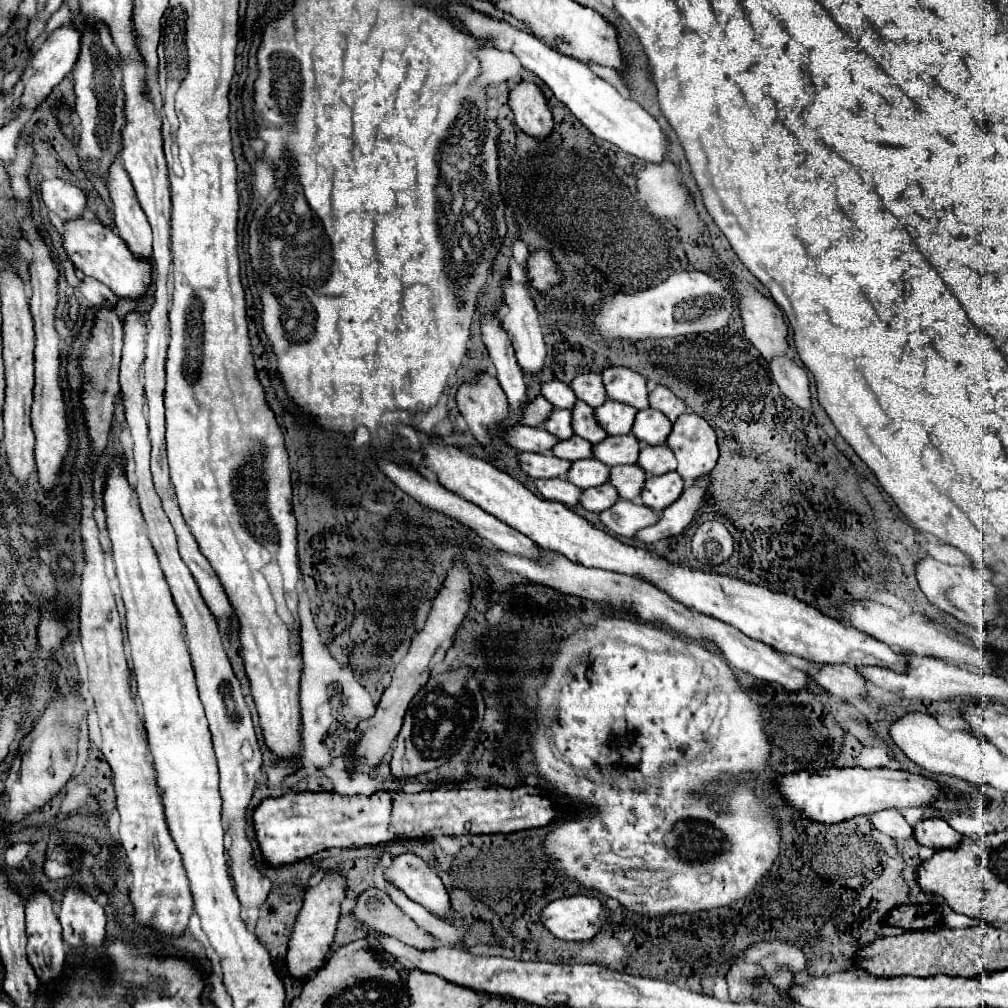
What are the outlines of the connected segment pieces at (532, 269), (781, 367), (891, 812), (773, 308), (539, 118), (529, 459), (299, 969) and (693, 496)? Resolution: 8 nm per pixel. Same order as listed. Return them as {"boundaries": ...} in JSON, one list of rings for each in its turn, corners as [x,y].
{"boundaries":[[[[536,251],[528,261],[528,279],[538,291],[546,291],[562,281],[562,275],[546,251]]],[[[774,359],[770,363],[770,369],[774,373],[774,381],[780,387],[780,391],[800,409],[812,411],[810,381],[806,371],[798,367],[792,359]]],[[[884,809],[884,811],[876,811],[874,815],[870,815],[872,825],[886,833],[892,839],[910,839],[914,835],[914,829],[906,823],[906,819],[900,815],[900,811],[896,809]]],[[[736,281],[732,283],[732,287],[740,293],[738,305],[746,339],[762,353],[766,361],[774,357],[788,357],[788,325],[780,307],[772,299],[760,295],[748,283]]],[[[526,81],[518,83],[516,87],[510,89],[508,105],[516,115],[516,125],[524,133],[532,137],[546,137],[552,131],[554,127],[552,113],[538,85]]],[[[518,453],[518,465],[532,479],[540,477],[544,479],[544,477],[564,477],[572,463],[548,453]]],[[[328,873],[328,875],[324,875],[324,879],[316,887],[310,887],[306,891],[304,907],[296,919],[294,933],[290,939],[288,957],[286,957],[286,965],[288,965],[288,971],[292,977],[308,979],[316,969],[320,969],[322,963],[326,963],[326,953],[328,953],[330,943],[334,939],[336,923],[340,917],[340,903],[344,899],[344,887],[346,887],[346,881],[342,875]]],[[[708,475],[696,479],[696,483],[688,489],[684,489],[684,493],[680,495],[680,499],[676,503],[672,503],[670,507],[666,507],[658,519],[656,525],[650,525],[648,529],[642,529],[638,531],[638,535],[634,537],[634,541],[638,543],[656,543],[660,539],[666,539],[666,537],[672,537],[672,535],[678,535],[684,527],[690,525],[702,497],[704,497],[704,491],[708,487]]]]}

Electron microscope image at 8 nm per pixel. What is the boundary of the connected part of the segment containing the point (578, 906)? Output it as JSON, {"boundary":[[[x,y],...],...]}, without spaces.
{"boundary":[[[572,895],[548,903],[540,913],[540,923],[558,939],[588,941],[602,927],[602,907],[596,897]]]}

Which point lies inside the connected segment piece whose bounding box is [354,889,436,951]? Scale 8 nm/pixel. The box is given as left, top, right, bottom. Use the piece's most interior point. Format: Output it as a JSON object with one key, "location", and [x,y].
{"location":[373,908]}

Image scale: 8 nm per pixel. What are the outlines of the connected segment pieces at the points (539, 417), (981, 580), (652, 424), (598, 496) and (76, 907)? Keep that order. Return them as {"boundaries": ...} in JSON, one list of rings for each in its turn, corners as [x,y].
{"boundaries":[[[[534,397],[532,401],[528,401],[528,407],[524,407],[524,415],[520,417],[522,425],[530,425],[530,427],[538,427],[546,421],[546,417],[552,411],[552,403],[548,403],[544,397]]],[[[926,557],[916,567],[916,577],[926,597],[942,611],[954,615],[958,621],[968,623],[976,629],[984,629],[1000,615],[998,587],[992,585],[992,571],[978,567],[954,567]]],[[[644,409],[636,413],[636,421],[632,425],[632,435],[646,445],[664,445],[666,435],[670,433],[672,423],[656,409]]],[[[610,483],[592,487],[592,489],[584,489],[580,495],[580,505],[594,513],[600,513],[600,511],[612,507],[616,501],[618,501],[618,493]]],[[[70,883],[64,889],[62,909],[58,913],[62,923],[64,941],[72,947],[102,947],[106,939],[106,915],[104,907],[88,893],[80,883]]]]}

